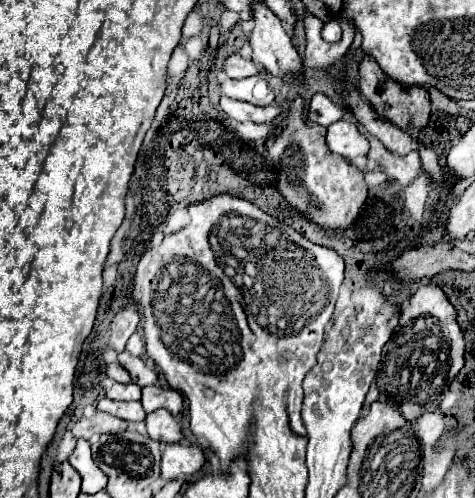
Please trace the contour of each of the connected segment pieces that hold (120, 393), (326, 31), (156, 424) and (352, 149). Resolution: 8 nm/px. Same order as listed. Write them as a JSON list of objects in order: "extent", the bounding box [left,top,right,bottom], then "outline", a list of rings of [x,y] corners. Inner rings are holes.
[{"extent":[106,382,142,402],"outline":[[[116,382],[116,384],[108,390],[106,396],[108,396],[110,400],[126,400],[126,402],[128,402],[128,400],[140,400],[140,390],[142,390],[142,388],[140,388],[138,384],[134,384],[134,382],[132,382],[132,384],[118,384],[118,382]]]},{"extent":[322,20,342,42],"outline":[[[336,20],[324,24],[324,28],[322,28],[322,38],[324,38],[326,42],[338,42],[340,36],[342,36],[342,28],[340,28],[340,24],[338,24]]]},{"extent":[146,408,182,444],"outline":[[[164,408],[146,414],[146,428],[148,428],[148,436],[158,442],[172,444],[172,442],[180,442],[180,438],[182,438],[180,424]]]},{"extent":[326,120,370,160],"outline":[[[342,120],[328,126],[326,144],[334,154],[340,154],[348,160],[366,156],[370,150],[370,144],[368,144],[366,136],[360,132],[360,128],[356,124],[348,124]]]}]

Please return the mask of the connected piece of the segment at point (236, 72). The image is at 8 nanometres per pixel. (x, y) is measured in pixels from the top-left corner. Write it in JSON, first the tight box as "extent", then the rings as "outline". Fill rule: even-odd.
{"extent":[224,54,260,80],"outline":[[[232,54],[226,64],[224,64],[224,72],[228,74],[228,78],[240,80],[240,78],[250,78],[260,74],[260,70],[256,68],[256,64],[252,60],[244,60],[240,54]]]}

